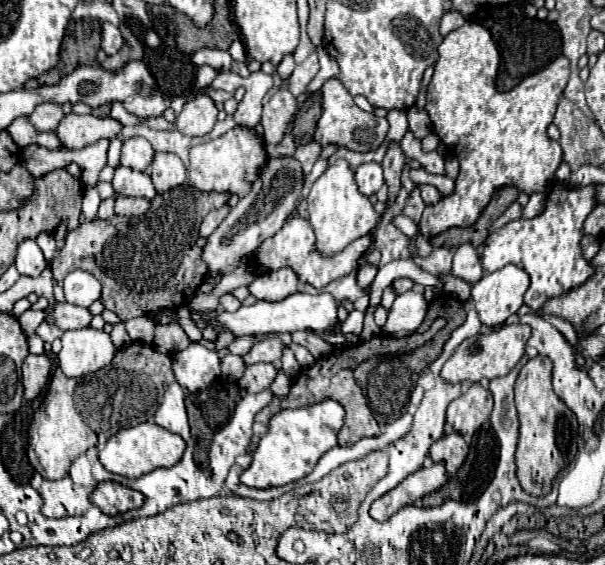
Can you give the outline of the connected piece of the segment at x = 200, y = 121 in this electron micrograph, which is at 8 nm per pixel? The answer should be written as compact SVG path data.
M205 94L189 100L175 120L175 126L185 136L205 136L217 122L217 108Z

